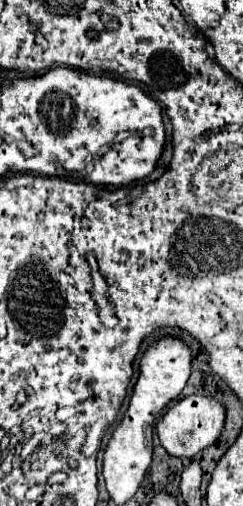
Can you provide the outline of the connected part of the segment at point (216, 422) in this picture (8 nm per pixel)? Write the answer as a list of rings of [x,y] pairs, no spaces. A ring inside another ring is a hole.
[[[191,394],[181,398],[179,402],[175,402],[173,406],[169,406],[169,410],[163,414],[163,418],[157,424],[157,434],[161,440],[161,446],[173,454],[173,456],[185,456],[185,458],[193,458],[199,450],[211,446],[221,430],[225,426],[225,408],[219,400],[211,398],[211,396],[203,396],[203,394]]]

